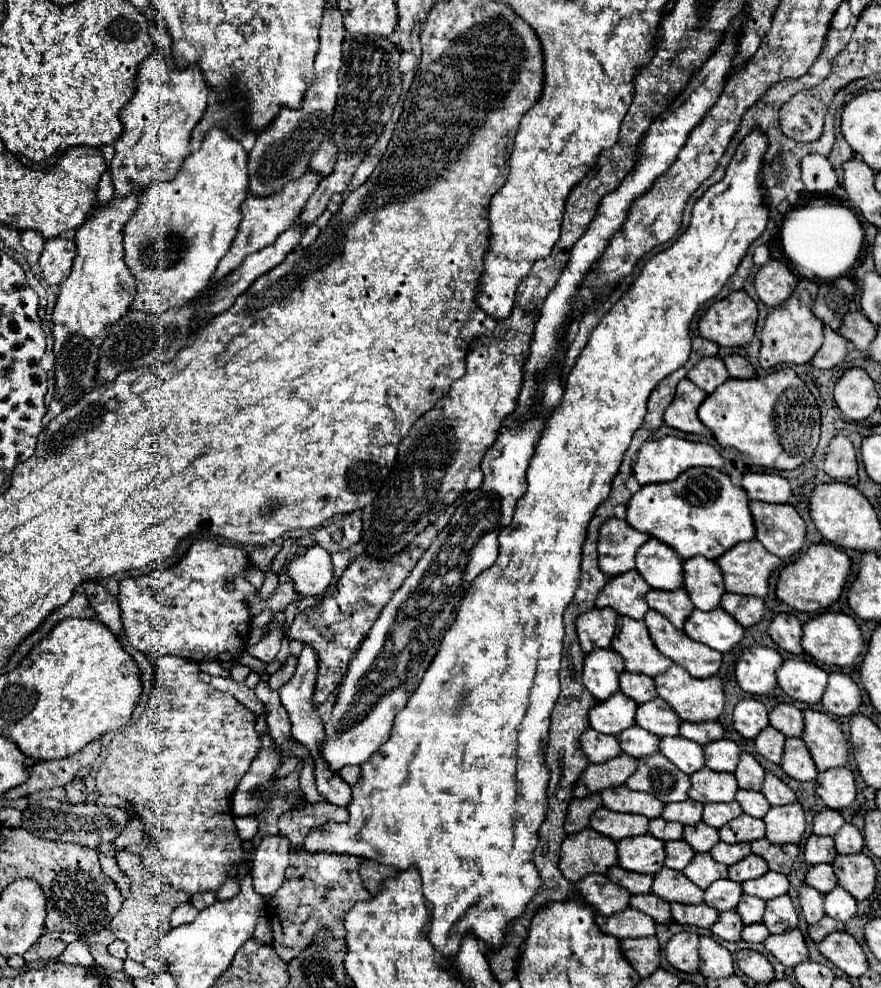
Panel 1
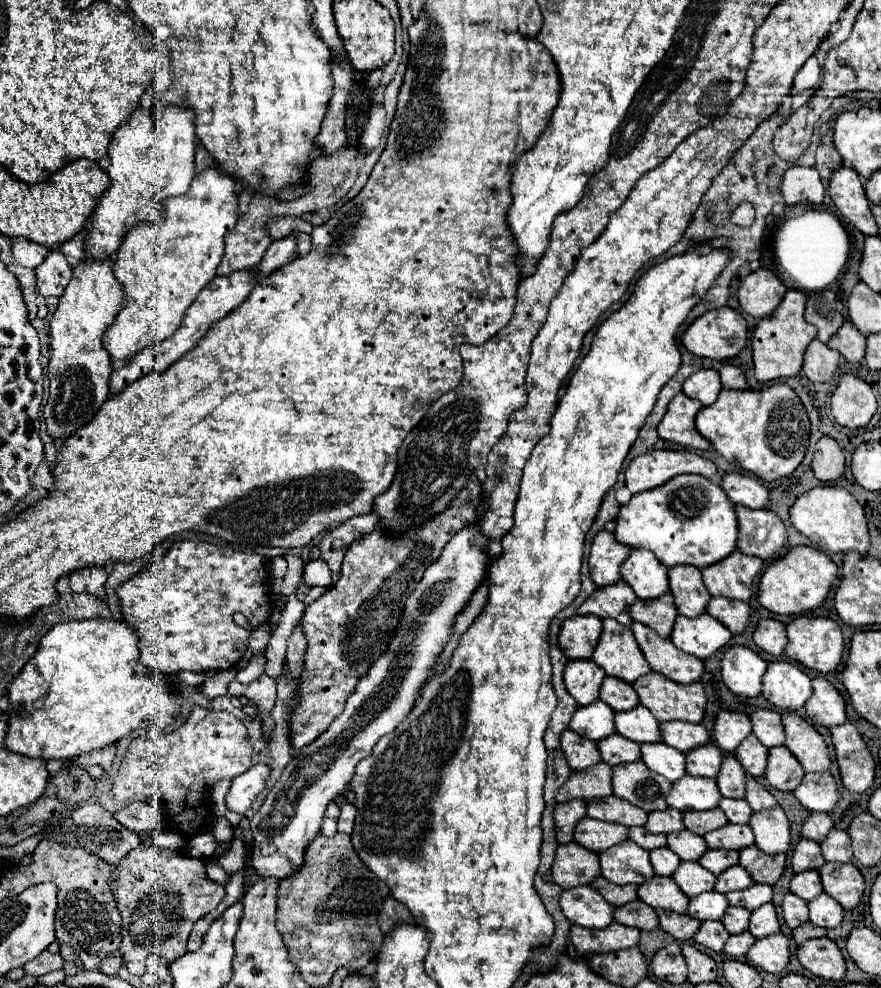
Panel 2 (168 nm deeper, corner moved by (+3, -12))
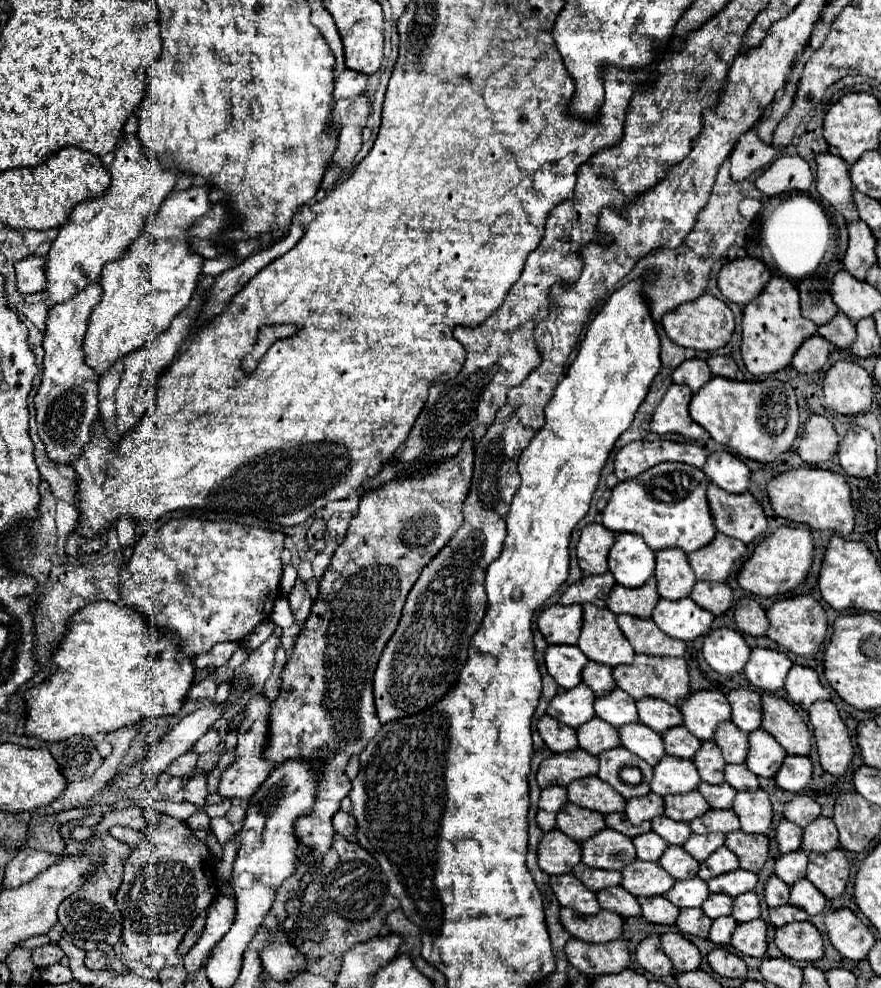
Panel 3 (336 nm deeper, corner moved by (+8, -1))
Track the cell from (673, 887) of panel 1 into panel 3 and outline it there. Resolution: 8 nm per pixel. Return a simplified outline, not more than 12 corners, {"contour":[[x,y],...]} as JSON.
{"contour":[[635,860],[621,886],[635,896],[669,892],[675,880],[657,862]]}

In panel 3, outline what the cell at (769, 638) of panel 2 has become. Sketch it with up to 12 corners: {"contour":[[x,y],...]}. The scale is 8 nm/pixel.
{"contour":[[753,598],[735,604],[735,624],[741,632],[763,636],[765,610]]}

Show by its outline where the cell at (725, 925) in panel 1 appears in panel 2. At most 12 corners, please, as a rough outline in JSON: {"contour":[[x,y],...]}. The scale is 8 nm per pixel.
{"contour":[[704,921],[694,941],[722,951],[730,933],[720,921]]}

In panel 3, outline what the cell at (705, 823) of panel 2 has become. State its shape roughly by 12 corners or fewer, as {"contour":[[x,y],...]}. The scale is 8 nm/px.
{"contour":[[697,790],[665,796],[665,816],[691,822],[709,810]]}

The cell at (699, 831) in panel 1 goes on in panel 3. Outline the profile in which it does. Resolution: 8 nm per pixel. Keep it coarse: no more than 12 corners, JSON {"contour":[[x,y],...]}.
{"contour":[[657,816],[653,830],[667,842],[681,846],[691,828],[675,822]]}

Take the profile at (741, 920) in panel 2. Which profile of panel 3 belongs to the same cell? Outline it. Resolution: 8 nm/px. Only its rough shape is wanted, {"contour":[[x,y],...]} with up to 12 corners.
{"contour":[[709,894],[701,904],[705,916],[715,920],[731,914],[733,898]]}

